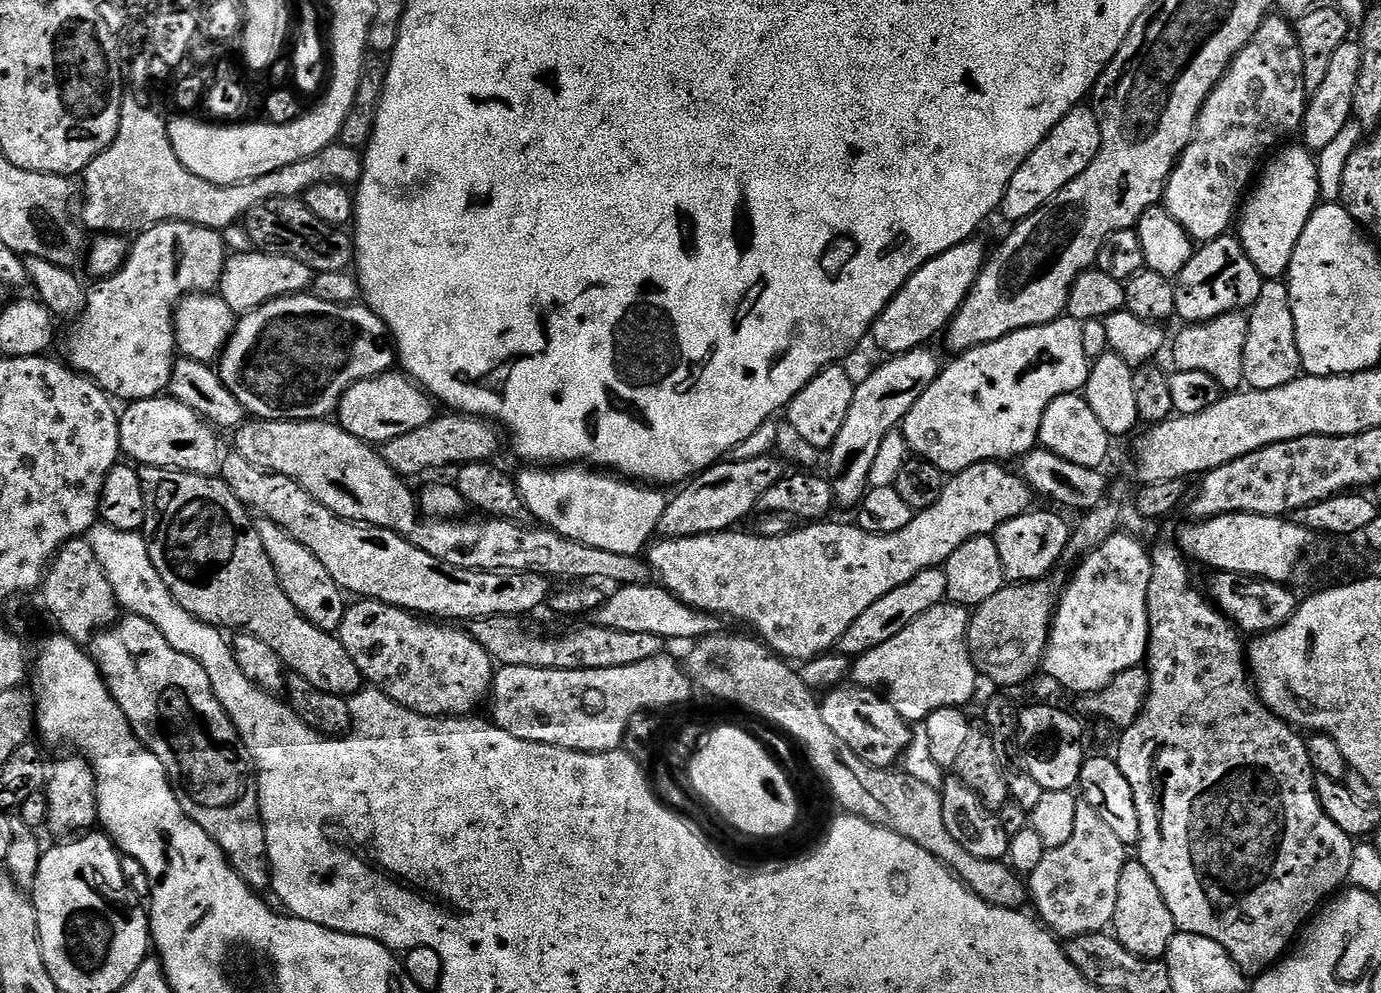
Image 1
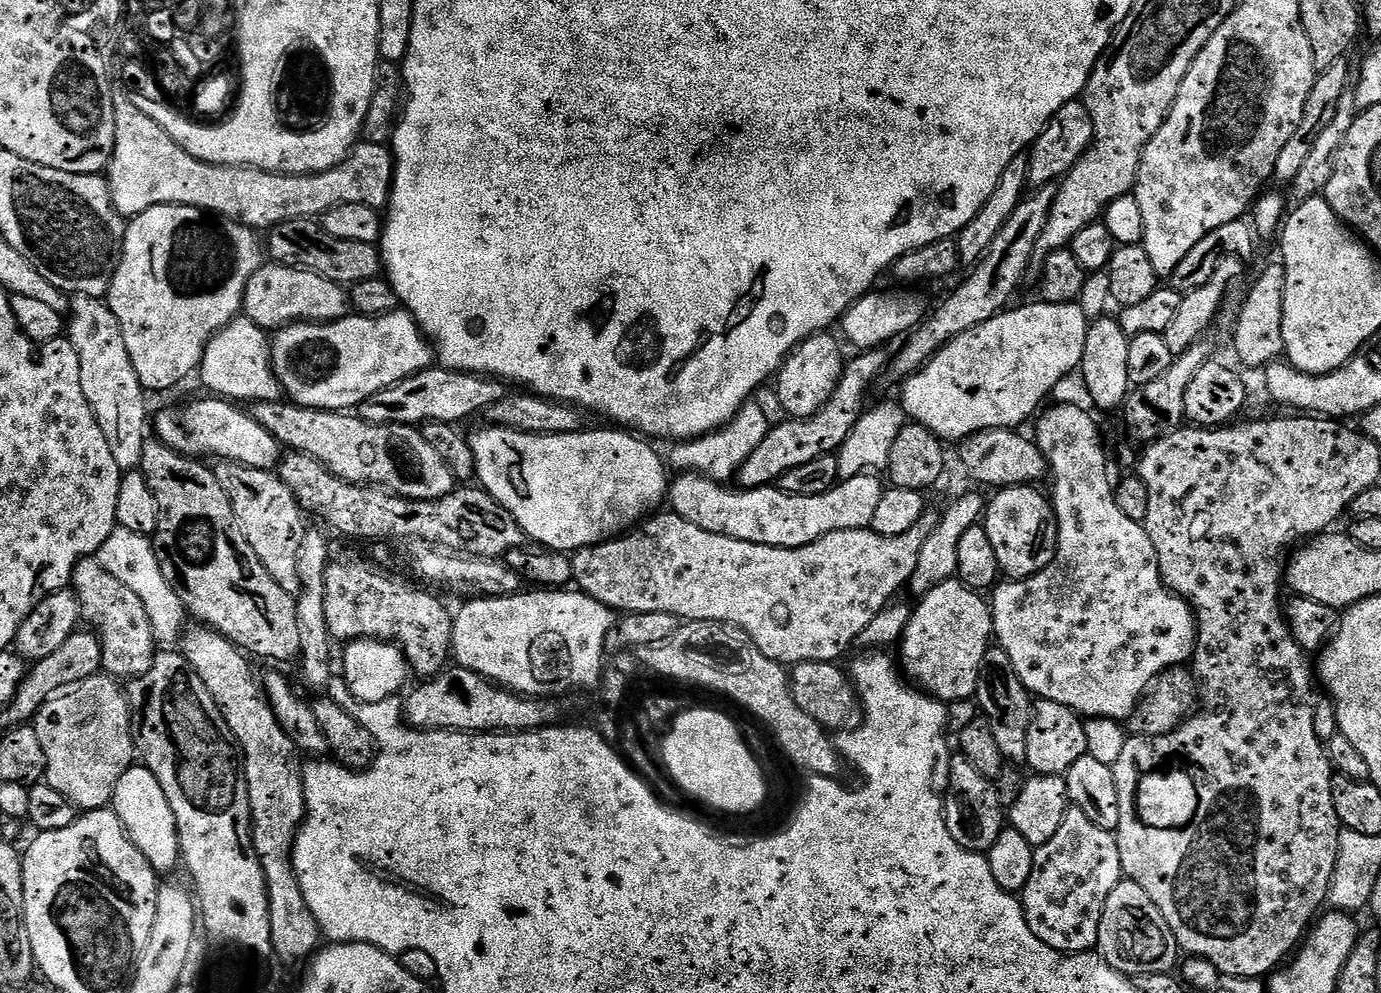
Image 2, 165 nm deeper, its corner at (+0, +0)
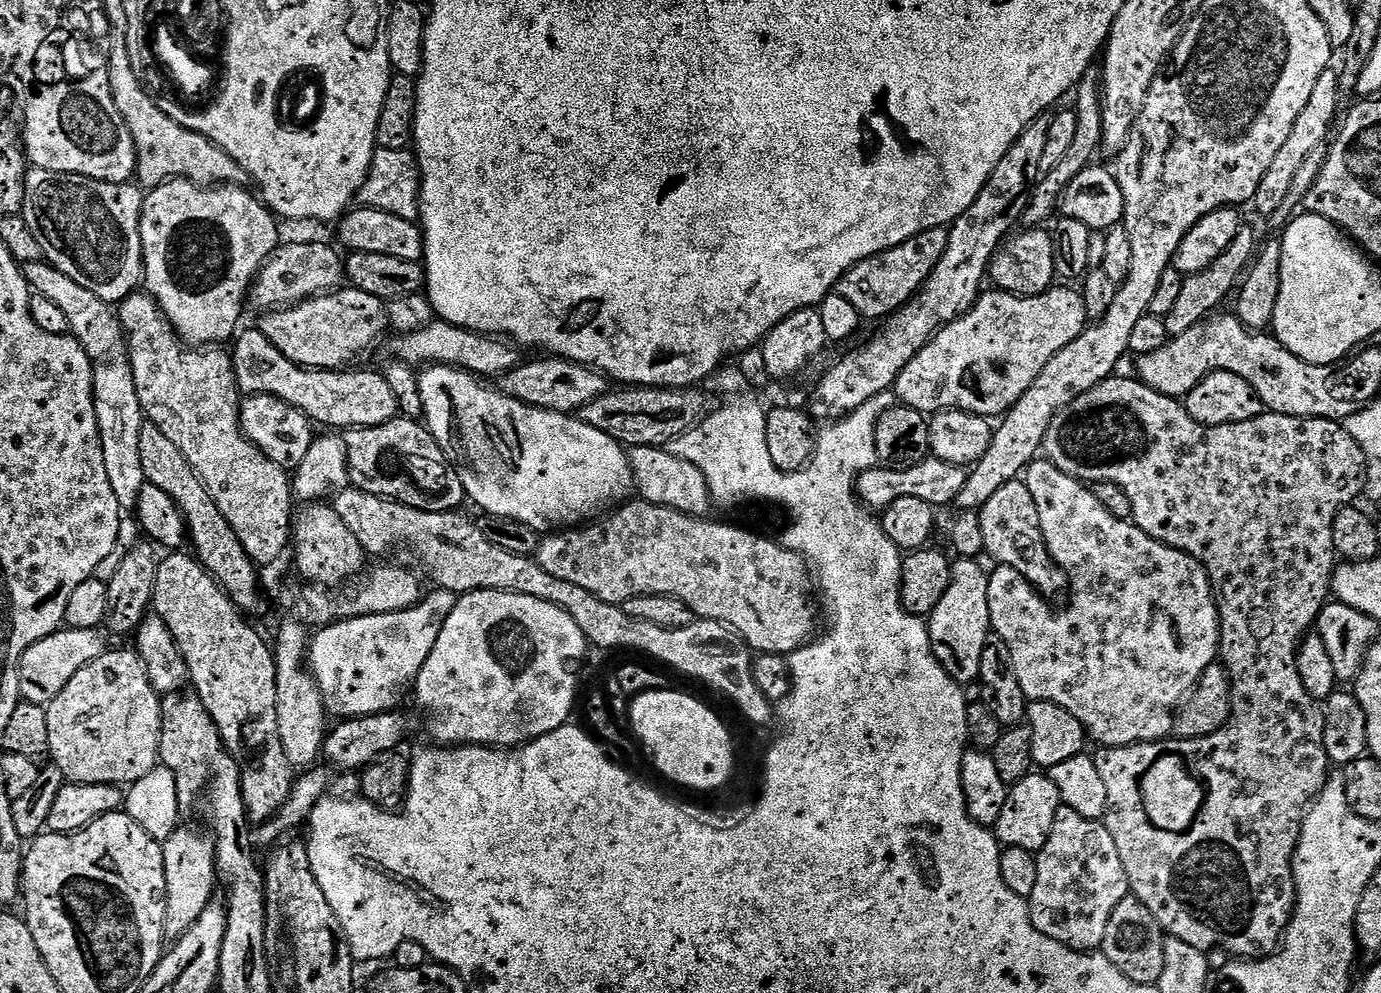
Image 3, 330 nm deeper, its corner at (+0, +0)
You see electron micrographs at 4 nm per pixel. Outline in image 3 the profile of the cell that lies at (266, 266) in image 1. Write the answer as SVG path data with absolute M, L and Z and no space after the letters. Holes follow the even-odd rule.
M351 286L341 287L331 294L312 296L292 308L263 313L259 319L260 332L299 368L347 369L351 360L358 359L390 328L387 303Z

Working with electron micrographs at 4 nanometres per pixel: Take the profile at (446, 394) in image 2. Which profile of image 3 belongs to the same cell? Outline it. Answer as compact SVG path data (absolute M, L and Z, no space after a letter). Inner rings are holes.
M548 356L540 359L544 360L525 359L510 371L505 372L498 380L500 391L526 406L569 414L579 413L580 408L586 406L586 402L594 402L594 398L609 391L608 377L589 365L579 364L573 360L564 360L560 356Z

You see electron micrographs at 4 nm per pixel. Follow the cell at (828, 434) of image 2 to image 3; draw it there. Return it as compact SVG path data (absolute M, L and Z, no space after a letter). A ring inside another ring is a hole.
M1051 115L1039 116L1026 126L1026 130L1022 130L1022 134L1018 134L1014 146L1006 150L1002 162L994 166L994 174L990 174L986 186L982 186L982 194L978 194L970 210L966 210L966 214L958 217L948 228L948 241L942 259L910 303L883 321L881 328L884 329L865 348L846 353L817 382L812 401L806 404L813 421L835 422L858 410L858 406L874 398L874 394L895 389L898 374L910 366L918 350L926 347L947 324L953 324L974 307L982 295L988 267L992 265L997 248L1017 227L1016 220L1018 224L1021 219L1026 197L1042 166L1042 153L1050 135L1051 121Z

